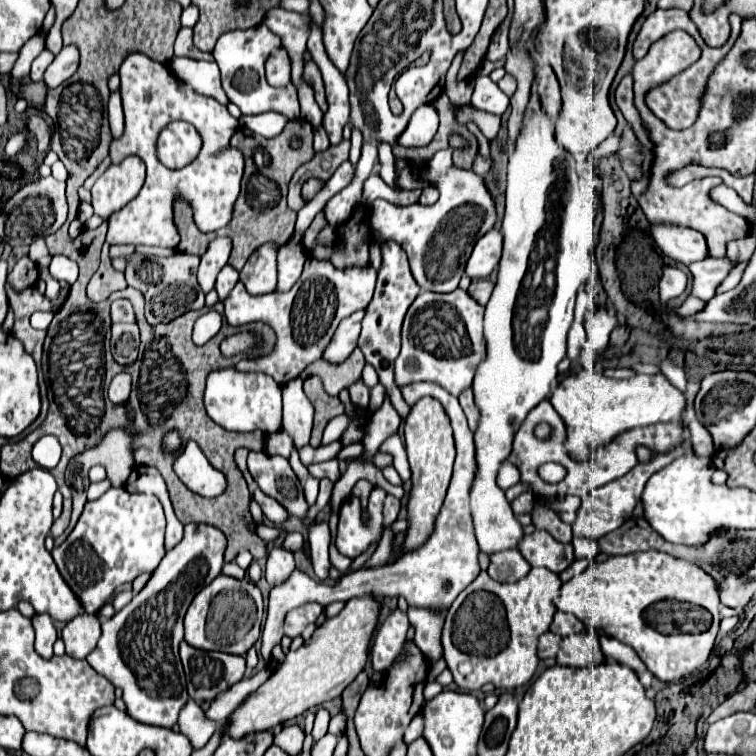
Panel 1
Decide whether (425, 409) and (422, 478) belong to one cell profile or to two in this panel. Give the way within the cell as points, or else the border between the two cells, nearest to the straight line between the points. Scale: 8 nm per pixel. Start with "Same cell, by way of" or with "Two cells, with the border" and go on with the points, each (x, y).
Same cell, by way of (423, 431), (432, 458)

